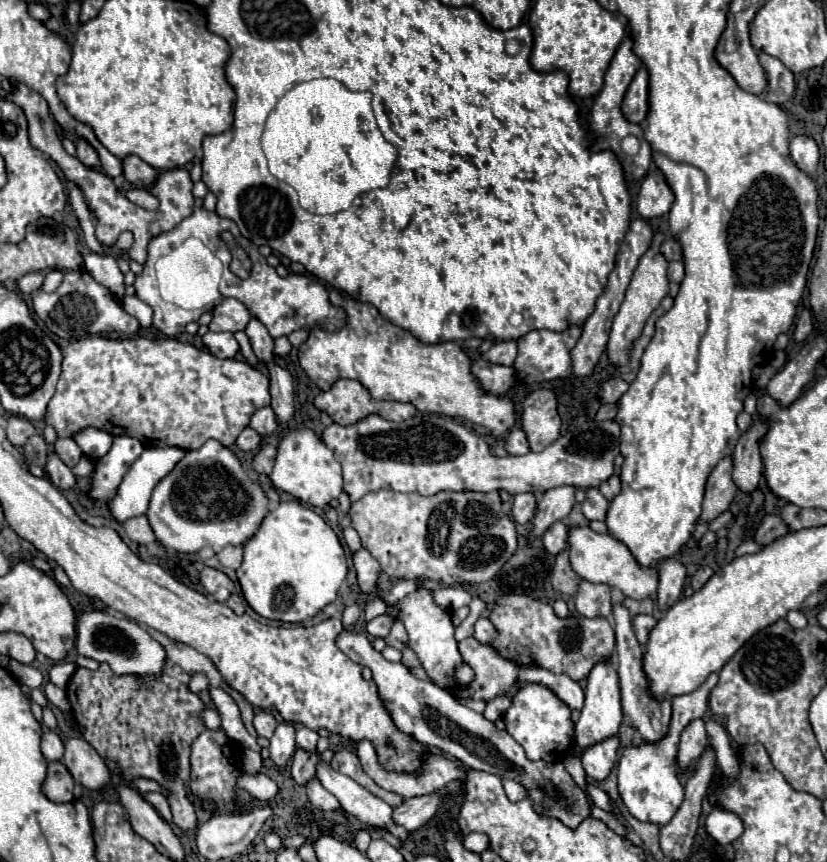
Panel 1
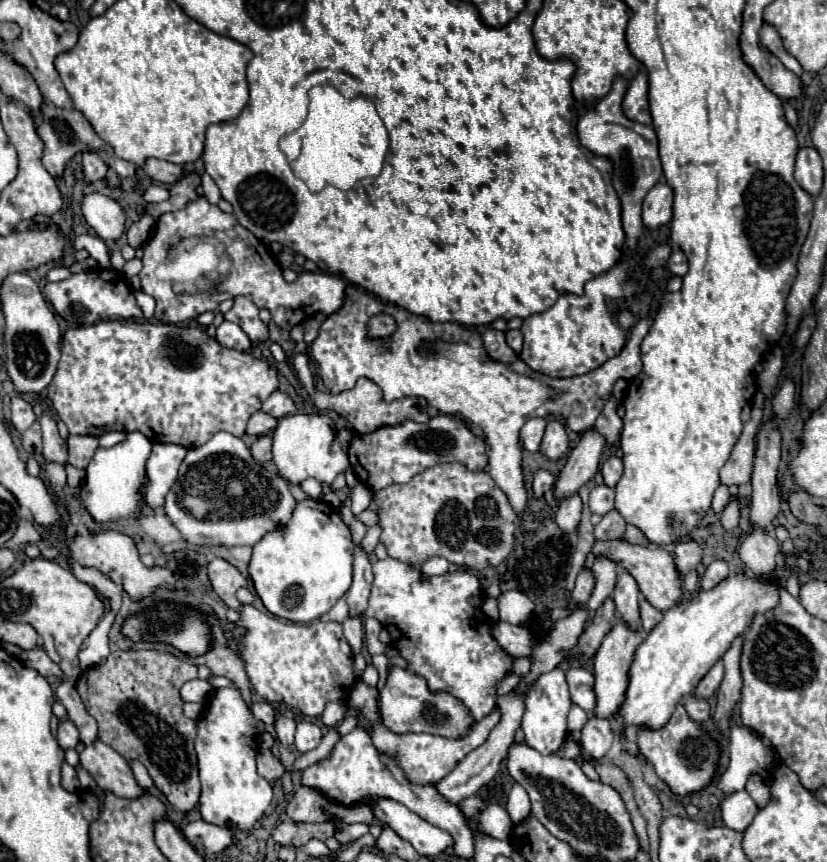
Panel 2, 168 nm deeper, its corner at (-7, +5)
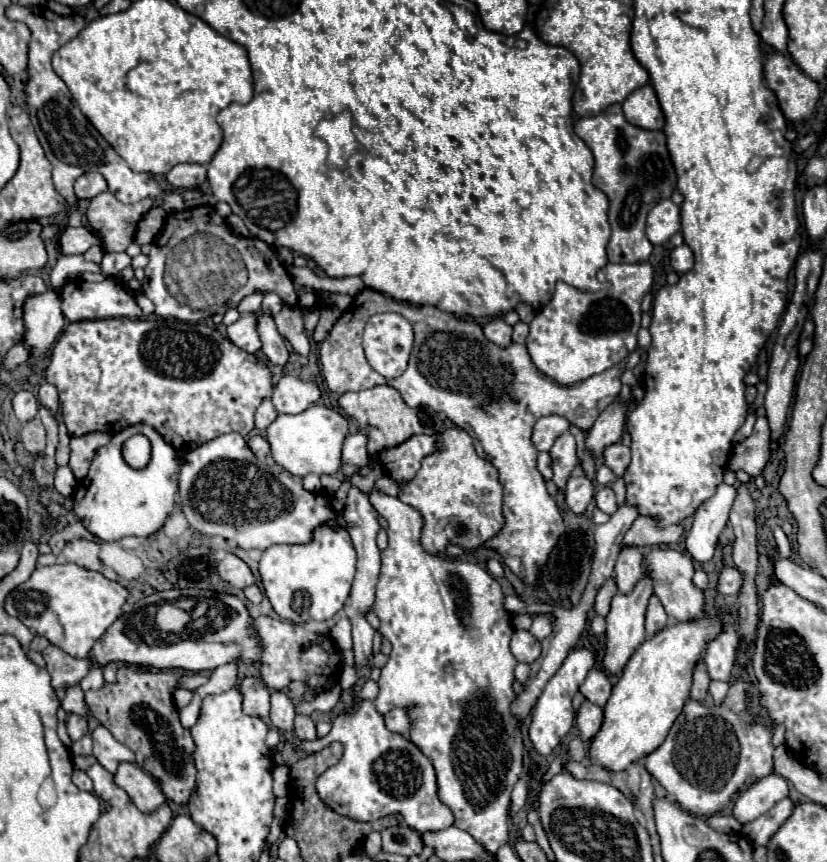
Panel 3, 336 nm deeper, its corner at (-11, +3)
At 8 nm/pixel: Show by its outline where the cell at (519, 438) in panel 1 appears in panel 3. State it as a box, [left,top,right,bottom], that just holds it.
[532,416,570,452]

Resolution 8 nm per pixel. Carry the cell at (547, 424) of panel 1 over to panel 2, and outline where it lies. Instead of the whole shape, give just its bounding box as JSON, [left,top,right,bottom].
[540,420,568,460]

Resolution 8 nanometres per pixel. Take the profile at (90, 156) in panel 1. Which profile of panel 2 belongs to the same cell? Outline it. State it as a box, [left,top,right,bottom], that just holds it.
[82,154,108,184]

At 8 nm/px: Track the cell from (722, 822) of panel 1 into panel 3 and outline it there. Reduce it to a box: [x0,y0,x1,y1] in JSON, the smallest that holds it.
[732,774,788,824]

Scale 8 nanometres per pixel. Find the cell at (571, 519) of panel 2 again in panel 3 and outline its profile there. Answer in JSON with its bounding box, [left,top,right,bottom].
[564,476,594,516]

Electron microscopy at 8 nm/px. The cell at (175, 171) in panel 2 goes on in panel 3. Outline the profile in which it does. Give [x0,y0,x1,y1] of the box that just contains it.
[166,164,206,188]

